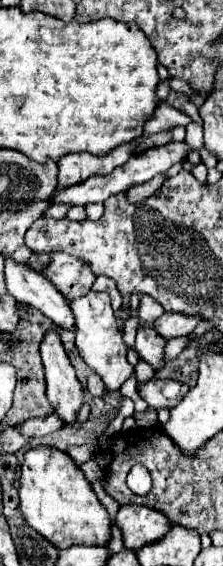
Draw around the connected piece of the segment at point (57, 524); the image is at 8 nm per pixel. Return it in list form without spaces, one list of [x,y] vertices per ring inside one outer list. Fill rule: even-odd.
[[[55,448],[29,450],[25,454],[19,478],[21,510],[31,528],[47,538],[59,550],[73,544],[105,546],[111,540],[111,520],[91,484],[85,480],[77,464]]]

